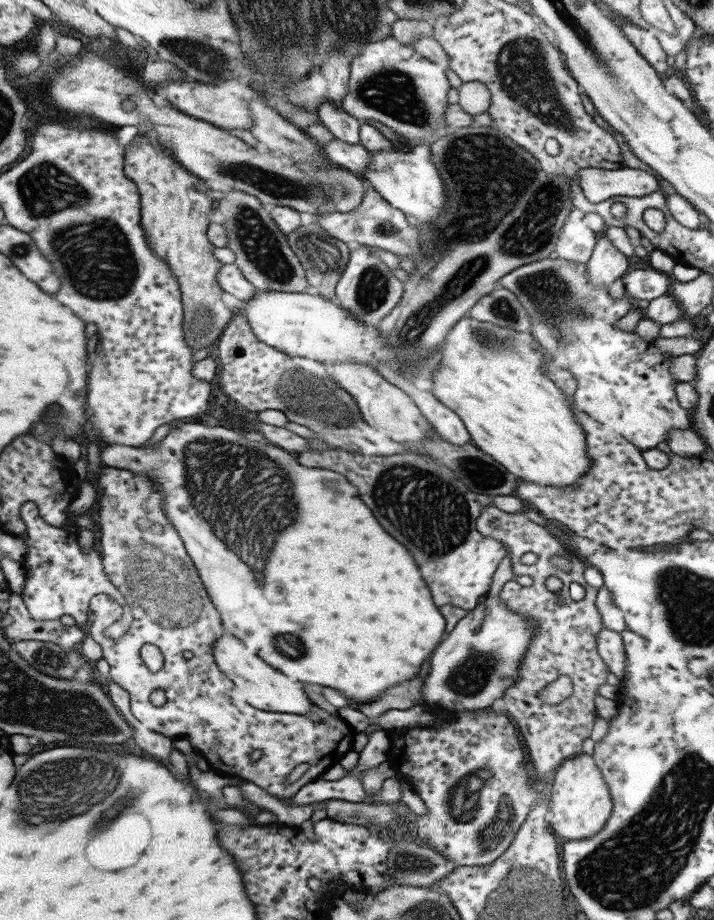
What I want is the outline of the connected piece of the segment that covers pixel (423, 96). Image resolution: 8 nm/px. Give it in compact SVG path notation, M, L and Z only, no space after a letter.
M393 35L368 42L349 63L349 91L341 107L357 119L372 118L409 141L426 140L445 127L450 82L445 68L404 46Z

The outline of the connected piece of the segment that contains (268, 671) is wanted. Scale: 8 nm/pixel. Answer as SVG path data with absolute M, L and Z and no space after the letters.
M224 632L220 640L216 640L214 644L214 658L218 669L222 670L230 680L238 680L246 682L246 696L248 702L252 704L253 708L260 708L260 710L276 710L276 712L296 712L296 714L306 714L310 710L310 702L306 692L302 690L301 682L292 682L288 676L284 676L282 672L274 670L266 662L262 662L256 654L250 654L244 644L235 638L234 635Z

